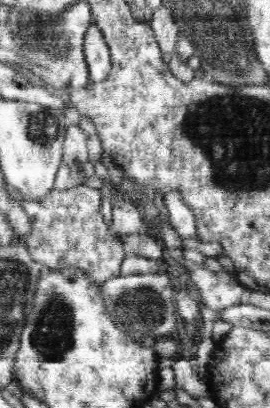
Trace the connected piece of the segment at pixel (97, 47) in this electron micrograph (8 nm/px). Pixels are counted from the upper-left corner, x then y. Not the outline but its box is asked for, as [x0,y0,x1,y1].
[83,22,113,83]

